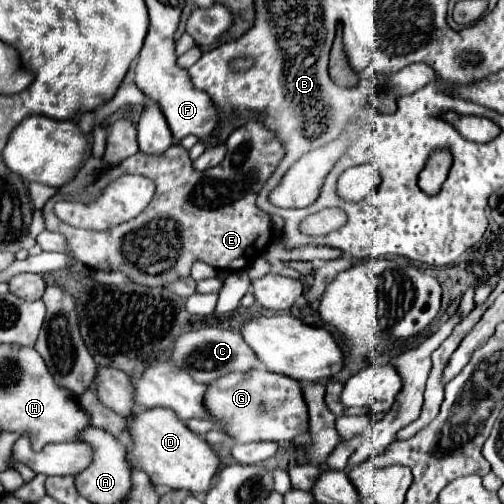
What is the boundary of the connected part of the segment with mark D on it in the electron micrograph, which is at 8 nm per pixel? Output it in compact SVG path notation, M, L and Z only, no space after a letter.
M155 408L137 412L129 428L133 436L133 446L129 450L131 466L139 466L143 472L147 472L155 486L169 486L171 490L185 490L195 496L207 494L219 468L219 454L205 442L203 436L191 432L173 410Z

